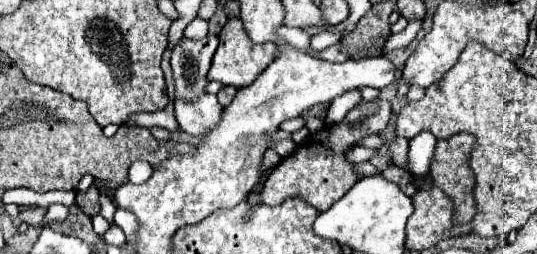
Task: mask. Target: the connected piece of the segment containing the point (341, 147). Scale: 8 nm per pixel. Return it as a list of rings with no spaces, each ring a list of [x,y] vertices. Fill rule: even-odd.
[[[374,100],[374,102],[360,102],[354,106],[342,122],[324,126],[322,132],[318,130],[314,136],[310,134],[308,142],[302,142],[292,154],[280,160],[280,164],[268,174],[264,188],[260,190],[260,202],[268,206],[282,204],[288,196],[300,196],[308,200],[316,210],[324,212],[328,210],[336,200],[348,192],[352,184],[360,180],[360,176],[354,170],[354,164],[346,160],[346,152],[356,146],[358,140],[370,134],[378,134],[388,126],[392,108],[388,100]],[[316,140],[316,142],[314,142]]]

